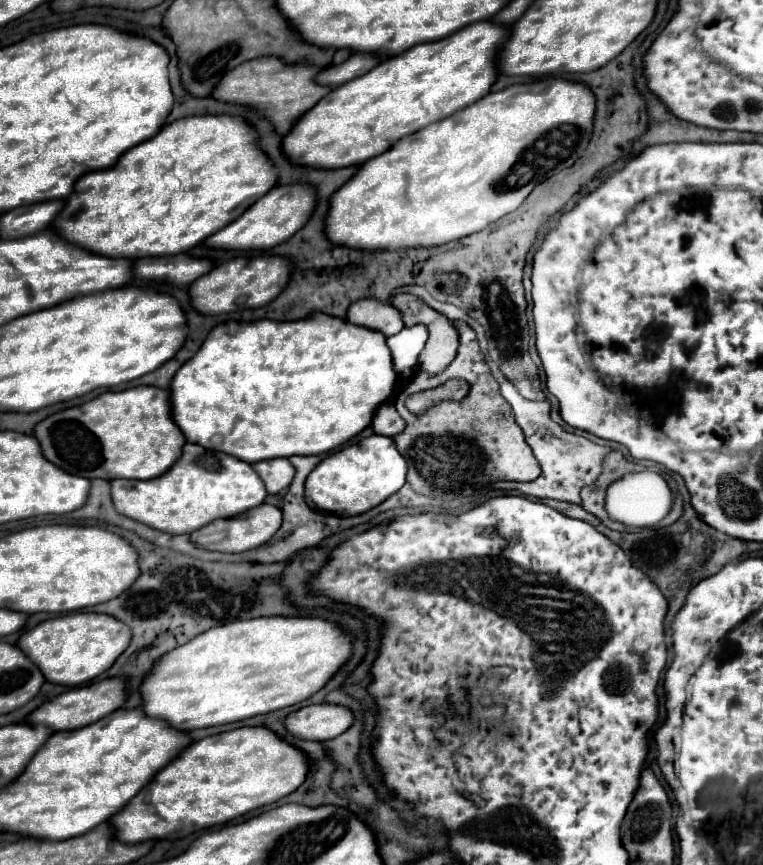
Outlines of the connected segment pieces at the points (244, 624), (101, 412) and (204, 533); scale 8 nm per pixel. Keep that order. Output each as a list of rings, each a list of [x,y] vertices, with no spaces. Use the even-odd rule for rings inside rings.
[[[260,617],[252,621],[234,621],[232,625],[208,629],[208,633],[200,633],[200,637],[194,637],[156,659],[140,685],[142,711],[152,719],[166,721],[178,731],[244,721],[308,699],[328,683],[328,679],[348,661],[350,653],[350,635],[324,619]]]
[[[134,387],[126,391],[108,391],[100,397],[78,405],[64,409],[42,423],[36,425],[34,431],[36,439],[40,441],[42,453],[48,461],[54,465],[60,465],[60,469],[88,477],[88,479],[154,479],[158,475],[164,475],[182,455],[182,447],[186,443],[180,427],[174,423],[170,415],[170,391],[158,389],[158,387]]]
[[[260,505],[256,509],[250,509],[248,513],[242,513],[238,517],[232,519],[216,519],[208,525],[204,525],[202,529],[190,533],[190,541],[198,547],[198,549],[206,549],[206,551],[224,551],[224,553],[242,553],[242,551],[250,551],[256,549],[260,545],[264,545],[282,525],[282,515],[280,509],[274,505]]]

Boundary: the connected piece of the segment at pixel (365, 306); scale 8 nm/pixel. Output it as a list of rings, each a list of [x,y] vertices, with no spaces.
[[[372,297],[360,299],[350,305],[346,319],[354,325],[362,325],[390,337],[404,327],[400,311],[390,301],[378,301]]]

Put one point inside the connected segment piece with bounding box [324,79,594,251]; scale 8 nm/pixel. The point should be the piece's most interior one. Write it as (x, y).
(453, 178)

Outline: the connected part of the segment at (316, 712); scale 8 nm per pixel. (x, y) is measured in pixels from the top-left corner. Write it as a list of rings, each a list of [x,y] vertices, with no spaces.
[[[308,705],[286,717],[286,729],[300,739],[328,741],[352,725],[352,713],[340,705]]]

